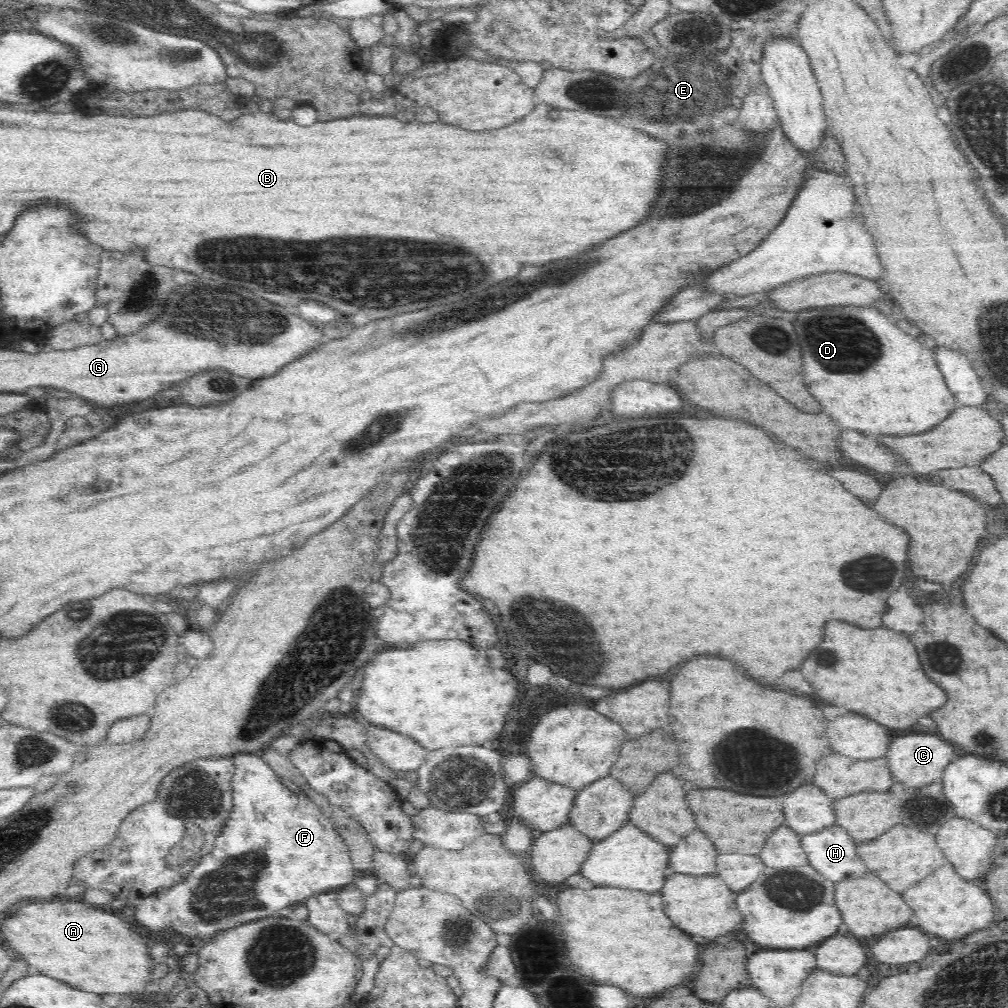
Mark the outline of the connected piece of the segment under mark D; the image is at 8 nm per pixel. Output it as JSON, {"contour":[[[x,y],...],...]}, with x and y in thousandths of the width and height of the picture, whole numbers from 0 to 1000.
{"contour":[[[867,304],[798,307],[791,311],[786,321],[792,331],[792,341],[798,353],[798,379],[802,381],[804,391],[833,423],[863,431],[905,433],[927,425],[948,405],[948,397],[937,381],[937,375],[929,363],[927,349],[915,343],[902,329],[895,329],[887,315],[879,315],[879,313]]]}

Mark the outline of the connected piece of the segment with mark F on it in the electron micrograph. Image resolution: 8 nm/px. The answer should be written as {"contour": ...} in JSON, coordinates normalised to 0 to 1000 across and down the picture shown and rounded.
{"contour":[[[242,746],[231,749],[230,753],[233,760],[233,766],[229,776],[231,782],[231,803],[228,805],[218,827],[212,833],[210,845],[204,847],[204,849],[195,850],[192,853],[189,857],[189,867],[180,877],[143,890],[134,898],[135,912],[141,919],[145,919],[149,923],[171,923],[171,925],[176,925],[183,932],[208,933],[215,928],[216,924],[223,924],[224,922],[240,918],[242,915],[250,915],[250,913],[258,913],[258,911],[270,909],[270,905],[274,905],[278,901],[286,901],[292,898],[292,896],[300,897],[308,889],[315,886],[336,883],[339,880],[348,878],[351,873],[355,873],[355,870],[357,870],[358,866],[348,853],[348,847],[341,832],[332,824],[327,813],[318,806],[315,798],[312,797],[300,786],[292,787],[288,785],[287,781],[280,779],[276,773],[276,768],[266,758],[263,758],[263,753],[259,747]]]}

